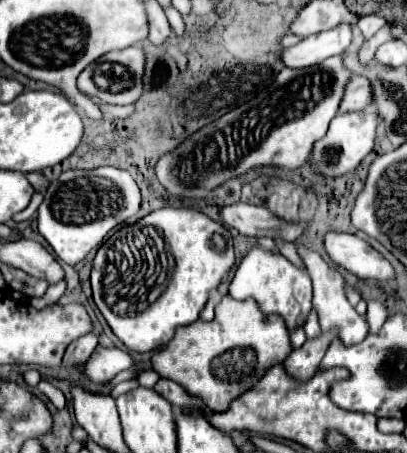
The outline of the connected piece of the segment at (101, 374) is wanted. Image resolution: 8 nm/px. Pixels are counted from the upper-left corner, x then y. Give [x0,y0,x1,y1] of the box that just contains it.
[85,345,133,383]

